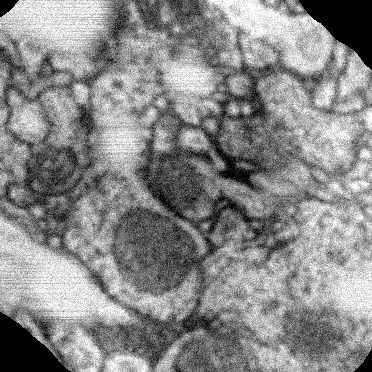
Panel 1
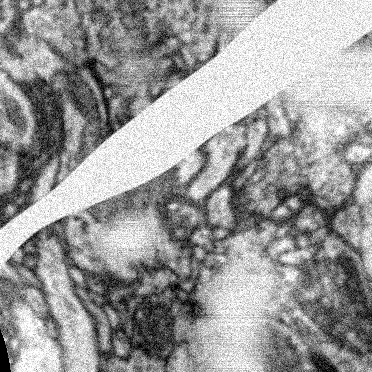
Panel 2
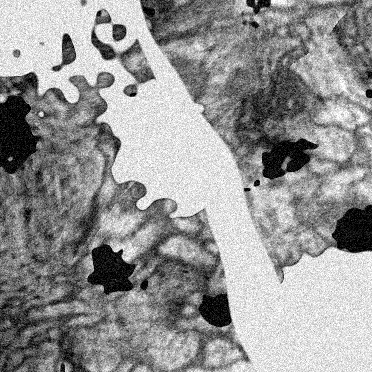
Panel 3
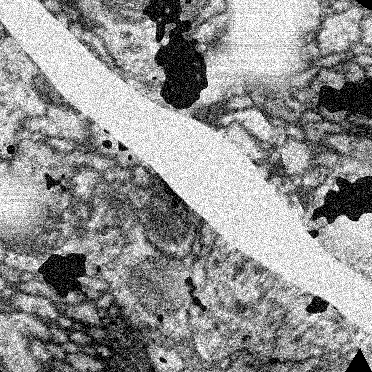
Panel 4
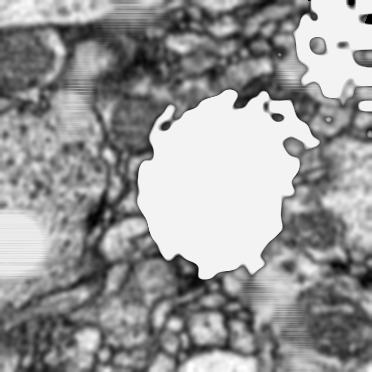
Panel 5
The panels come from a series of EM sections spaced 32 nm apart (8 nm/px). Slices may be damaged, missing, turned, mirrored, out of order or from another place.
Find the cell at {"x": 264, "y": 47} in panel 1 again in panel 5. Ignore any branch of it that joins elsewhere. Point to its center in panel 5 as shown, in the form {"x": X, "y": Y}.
{"x": 242, "y": 342}

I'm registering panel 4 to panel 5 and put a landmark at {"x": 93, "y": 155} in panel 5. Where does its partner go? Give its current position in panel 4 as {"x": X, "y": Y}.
{"x": 213, "y": 284}

